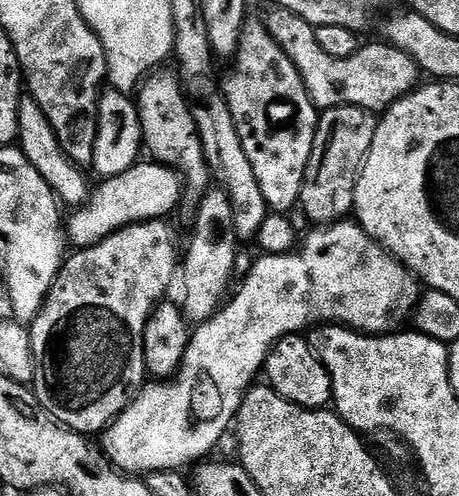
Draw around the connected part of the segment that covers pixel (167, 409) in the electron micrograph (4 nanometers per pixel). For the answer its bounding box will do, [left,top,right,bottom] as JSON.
[102,219,422,475]

